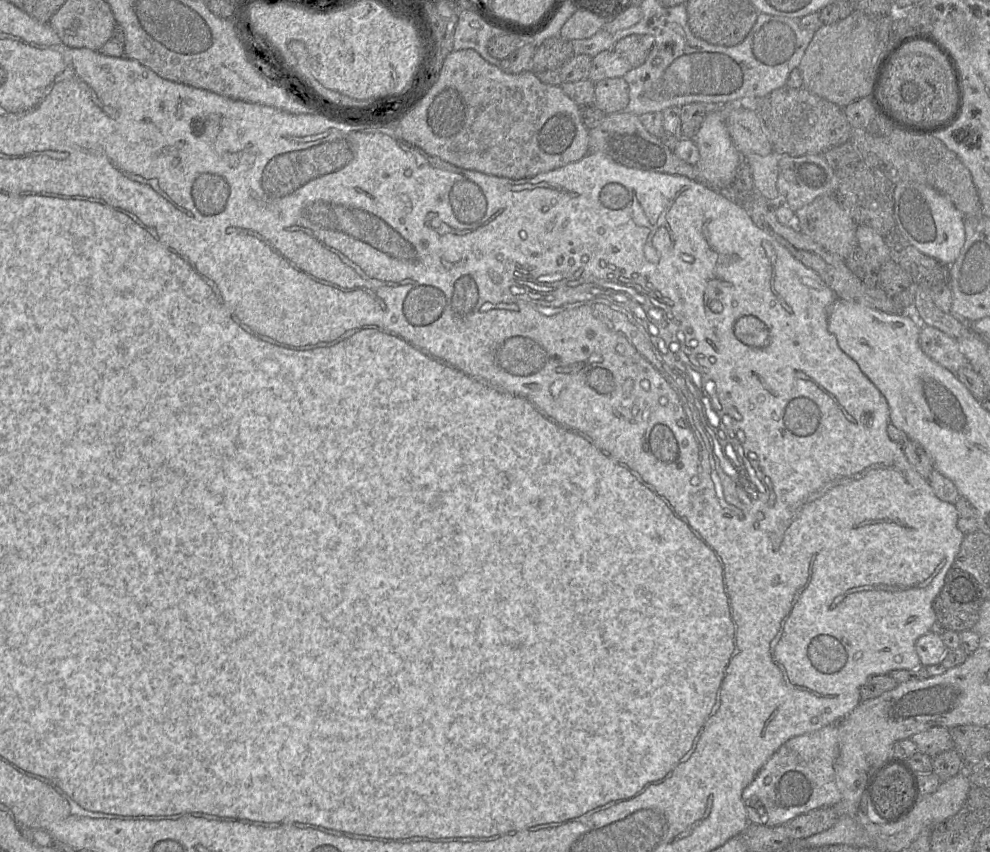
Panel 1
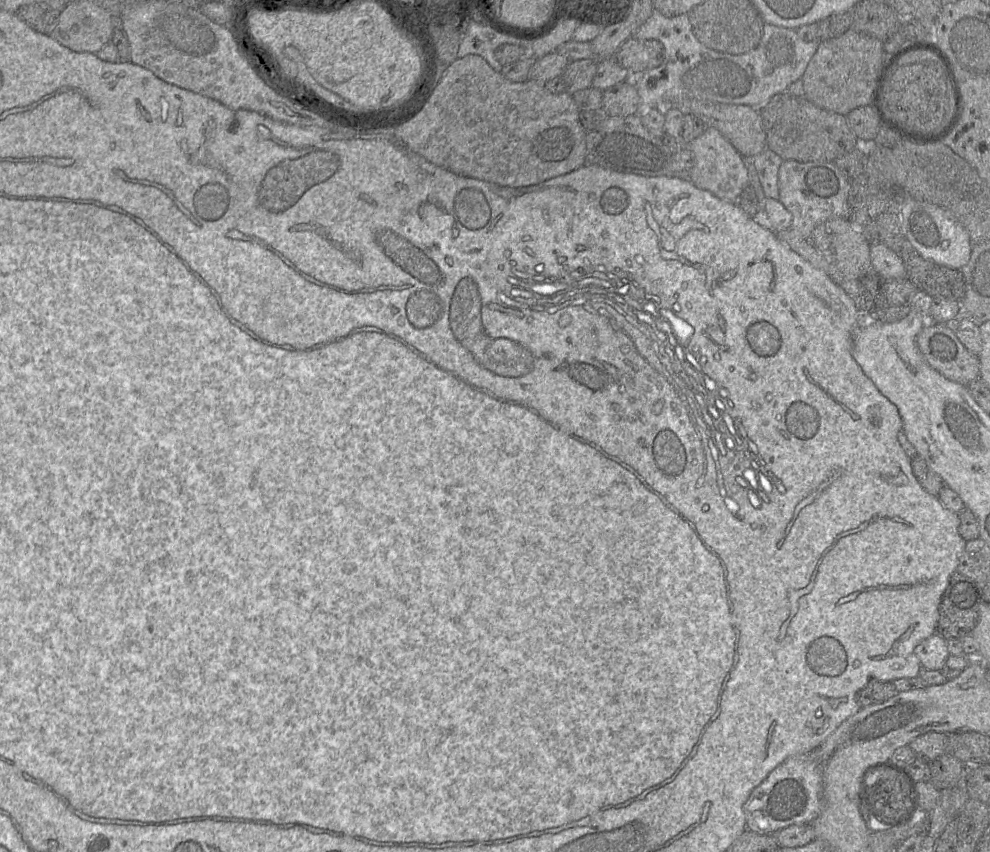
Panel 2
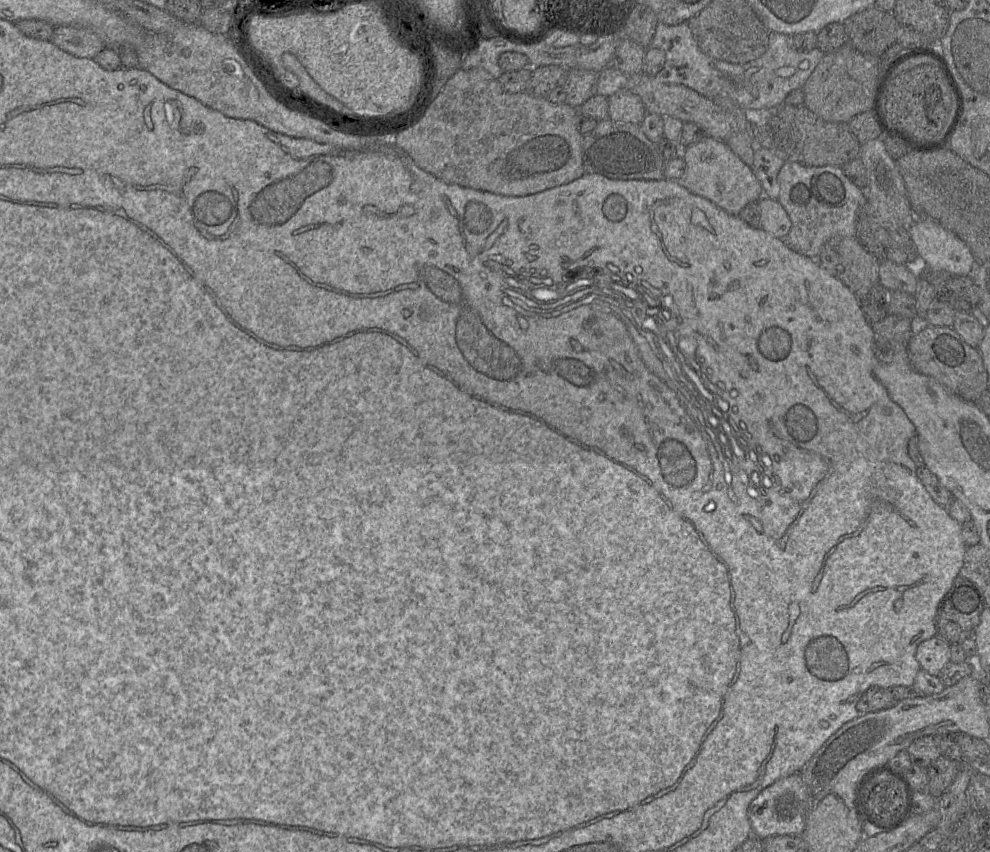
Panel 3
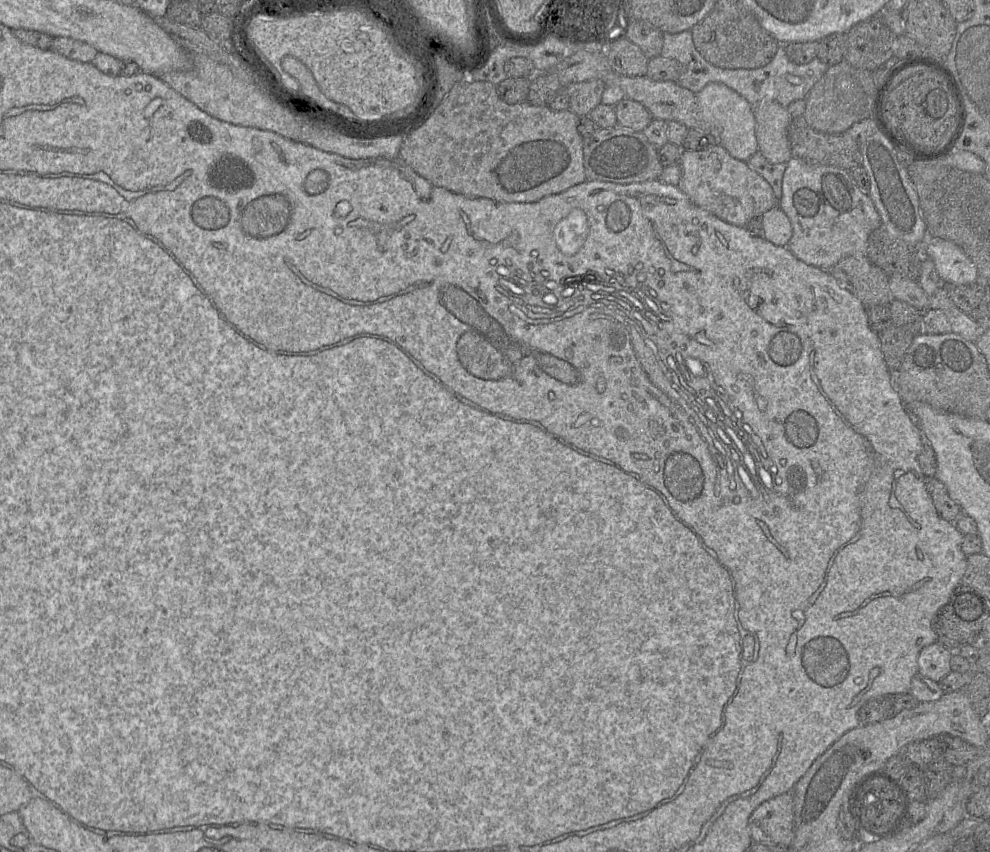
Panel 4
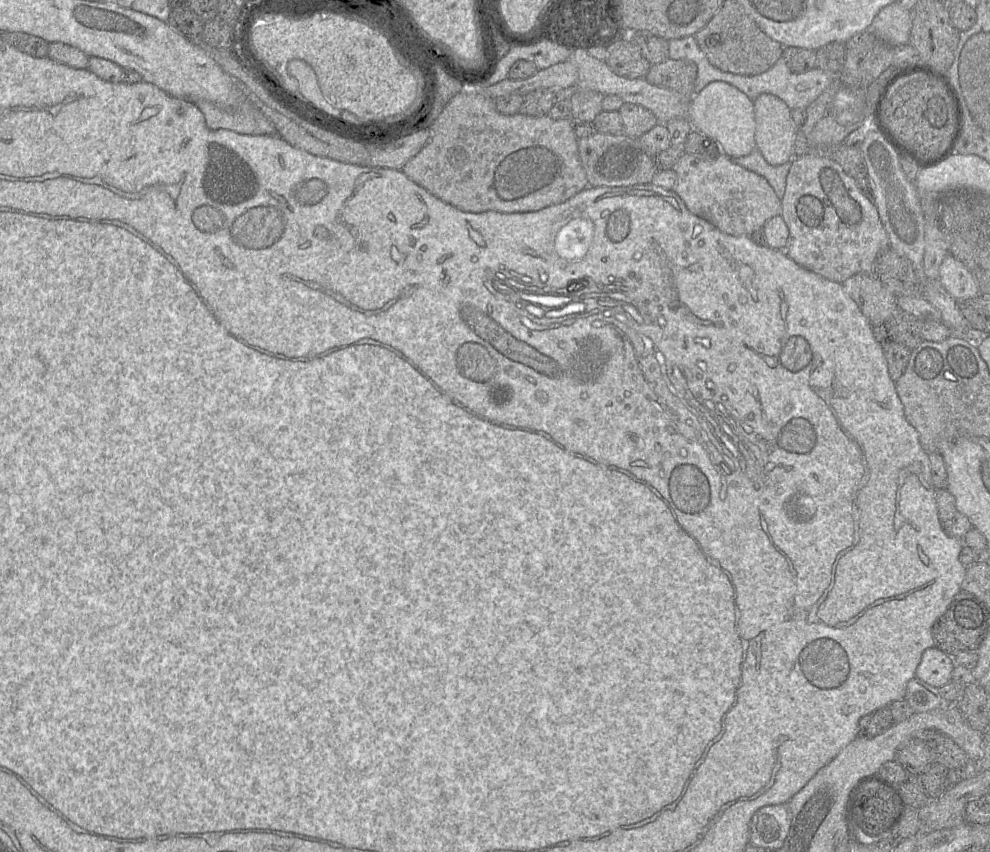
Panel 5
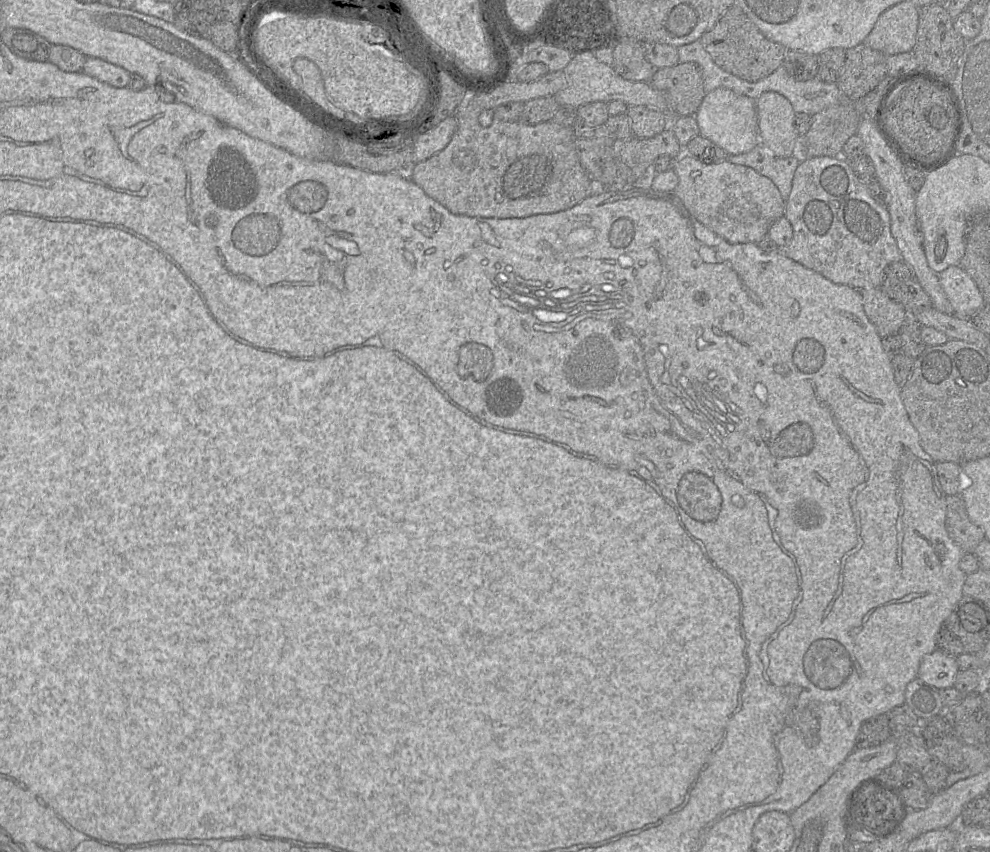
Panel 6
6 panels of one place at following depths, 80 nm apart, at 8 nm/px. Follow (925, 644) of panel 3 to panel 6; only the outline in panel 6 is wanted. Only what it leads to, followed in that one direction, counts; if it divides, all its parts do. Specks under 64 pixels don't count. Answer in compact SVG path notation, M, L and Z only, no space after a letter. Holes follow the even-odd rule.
M935 650L921 659L917 677L928 686L942 690L954 687L959 670L956 658Z

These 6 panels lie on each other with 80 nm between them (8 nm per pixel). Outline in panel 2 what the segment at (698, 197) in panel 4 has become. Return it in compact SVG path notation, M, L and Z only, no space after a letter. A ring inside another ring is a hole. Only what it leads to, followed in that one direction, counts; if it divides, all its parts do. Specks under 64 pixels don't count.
M706 127L703 134L686 146L694 156L694 166L687 175L675 175L688 178L696 187L709 191L716 197L731 203L736 203L738 196L749 185L748 170L744 163L744 157L733 145L714 127Z

